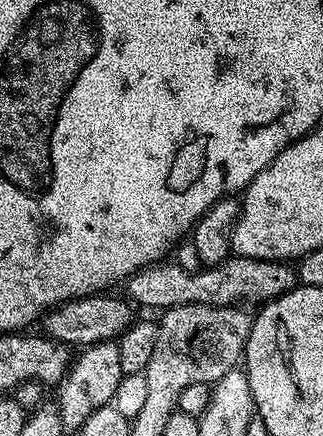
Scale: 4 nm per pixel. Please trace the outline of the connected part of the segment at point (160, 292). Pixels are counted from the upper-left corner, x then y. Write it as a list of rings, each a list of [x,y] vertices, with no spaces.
[[[231,255],[230,259],[224,262],[194,272],[182,269],[177,262],[166,263],[150,264],[127,279],[127,295],[131,301],[143,304],[146,308],[158,308],[157,310],[185,304],[211,304],[225,308],[241,304],[261,306],[296,287],[295,269],[280,260],[257,260]]]

